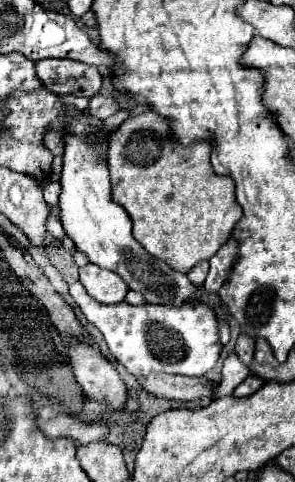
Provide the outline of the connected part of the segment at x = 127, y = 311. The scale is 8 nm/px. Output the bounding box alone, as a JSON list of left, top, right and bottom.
[69,281,223,377]

